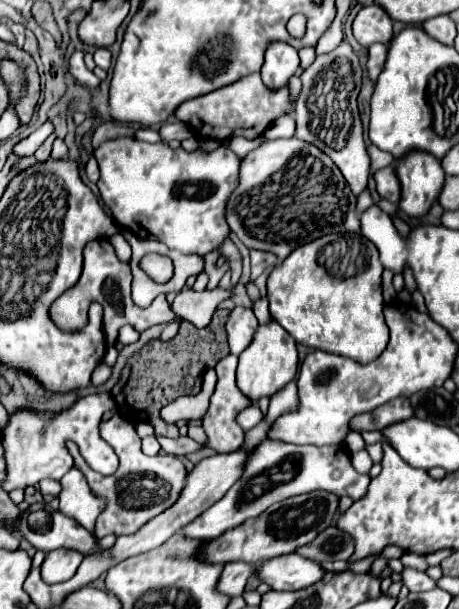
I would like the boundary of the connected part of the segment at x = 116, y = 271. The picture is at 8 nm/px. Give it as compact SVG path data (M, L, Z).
M96 239L86 245L84 249L84 271L76 287L62 293L50 307L50 317L56 321L56 325L64 331L80 331L80 325L84 325L88 305L92 301L98 301L104 307L104 337L108 345L114 345L118 339L118 331L124 325L132 325L136 331L144 331L160 321L174 321L174 313L168 307L168 301L164 295L158 295L150 307L140 309L134 305L130 297L130 265L116 259L116 253L112 245L106 239Z

